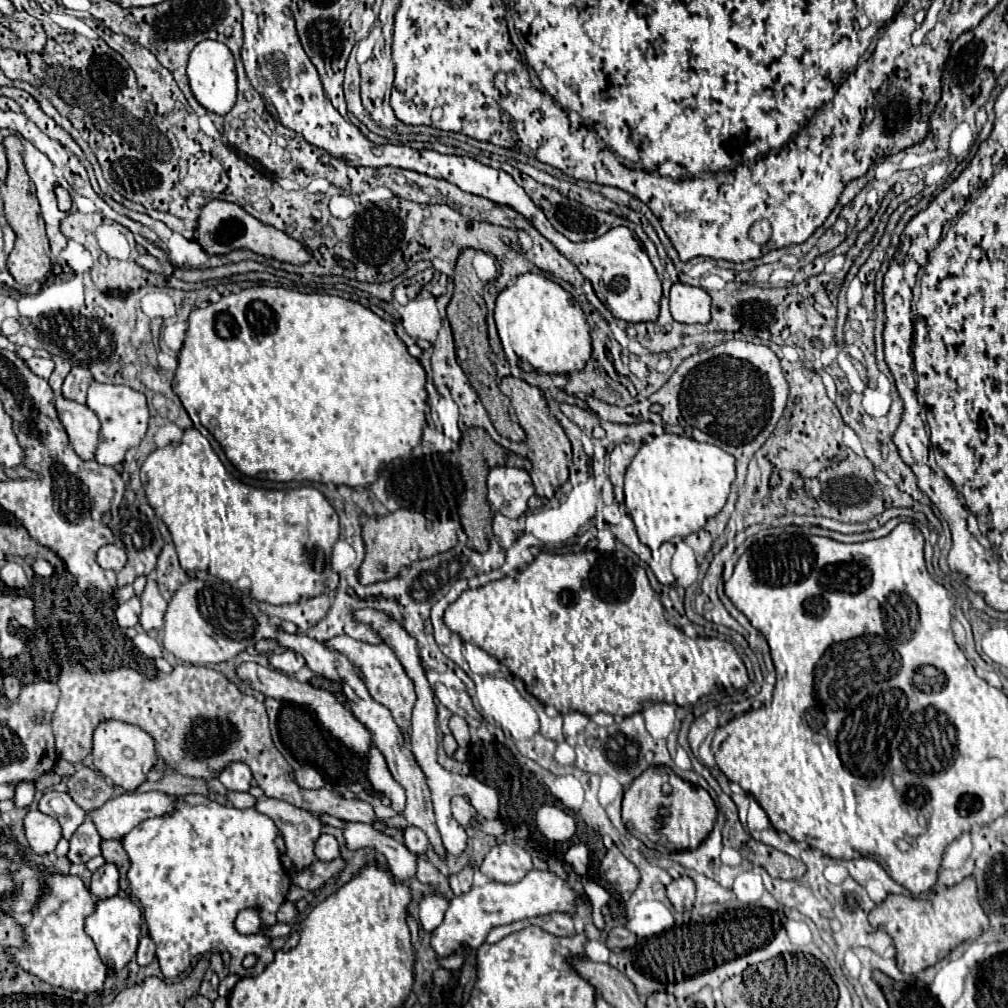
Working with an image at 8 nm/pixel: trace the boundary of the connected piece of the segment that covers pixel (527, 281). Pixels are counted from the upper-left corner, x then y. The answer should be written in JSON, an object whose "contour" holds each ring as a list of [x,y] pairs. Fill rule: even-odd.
{"contour":[[[523,274],[499,294],[495,304],[495,324],[505,356],[511,366],[519,366],[525,372],[543,372],[543,374],[571,374],[585,368],[591,356],[589,324],[585,320],[581,306],[571,302],[573,296],[567,290],[563,290],[557,282],[551,282],[541,274]]]}

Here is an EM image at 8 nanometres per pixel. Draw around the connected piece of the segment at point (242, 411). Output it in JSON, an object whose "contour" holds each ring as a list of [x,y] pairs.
{"contour":[[[257,286],[257,288],[247,288],[247,290],[241,290],[239,294],[229,294],[229,296],[223,296],[219,302],[215,304],[207,304],[205,308],[195,308],[191,314],[189,314],[189,328],[187,328],[187,338],[183,342],[183,348],[179,352],[179,366],[177,366],[177,372],[175,372],[175,378],[173,378],[173,390],[175,394],[181,398],[183,406],[191,404],[195,410],[197,410],[197,416],[201,420],[201,424],[213,434],[213,438],[221,444],[227,460],[245,476],[251,476],[251,478],[259,478],[259,480],[269,480],[269,482],[301,482],[301,480],[307,480],[307,482],[321,482],[321,484],[335,484],[335,486],[349,486],[349,488],[367,488],[371,486],[375,480],[377,480],[377,472],[383,464],[389,464],[393,462],[395,458],[403,456],[403,454],[409,454],[419,442],[421,442],[421,430],[423,430],[423,424],[425,424],[425,406],[427,406],[427,390],[425,390],[425,370],[423,366],[419,364],[419,360],[415,360],[409,352],[407,352],[407,346],[401,342],[401,338],[395,334],[395,328],[393,324],[381,320],[375,312],[371,312],[369,308],[363,308],[359,302],[351,302],[351,300],[343,300],[339,296],[329,296],[329,294],[301,294],[301,292],[295,292],[295,290],[285,290],[285,288],[273,288],[273,286]]]}

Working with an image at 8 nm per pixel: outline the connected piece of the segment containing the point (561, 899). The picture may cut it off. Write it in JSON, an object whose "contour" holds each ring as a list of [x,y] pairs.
{"contour":[[[531,870],[517,884],[487,882],[485,886],[473,886],[469,892],[451,900],[443,922],[431,932],[431,948],[439,956],[451,956],[461,952],[465,946],[479,948],[493,928],[549,912],[569,912],[575,906],[575,900],[577,892],[565,880],[547,870]]]}

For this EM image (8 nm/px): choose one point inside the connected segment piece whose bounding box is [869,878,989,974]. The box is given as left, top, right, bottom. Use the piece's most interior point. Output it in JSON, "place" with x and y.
{"place":[924,931]}

